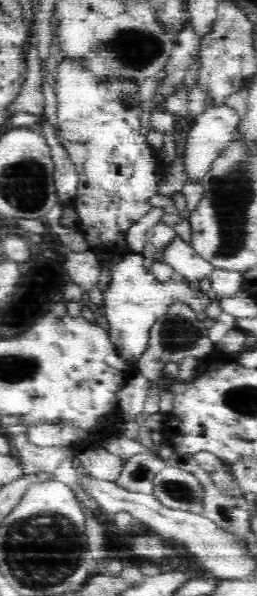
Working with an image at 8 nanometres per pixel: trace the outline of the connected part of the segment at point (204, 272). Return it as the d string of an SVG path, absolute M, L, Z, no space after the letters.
M177 234L170 238L168 244L159 249L163 261L172 267L176 274L180 274L191 280L200 280L208 277L214 269L198 253L194 252L190 242L186 242Z

